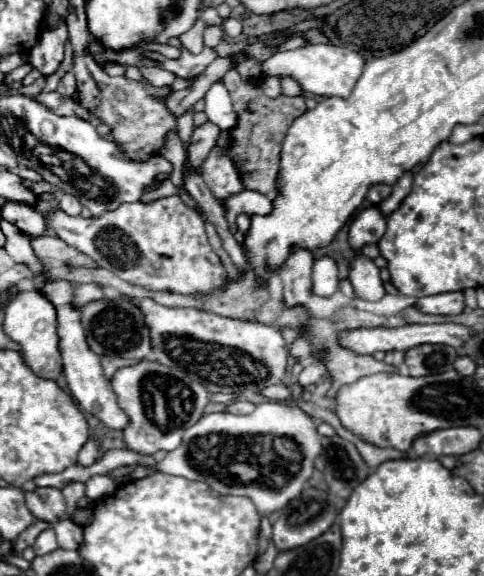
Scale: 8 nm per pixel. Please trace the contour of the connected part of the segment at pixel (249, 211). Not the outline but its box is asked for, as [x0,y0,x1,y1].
[226,191,272,233]

